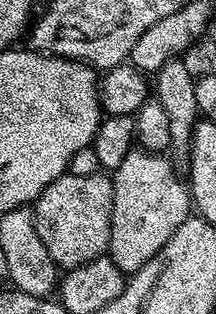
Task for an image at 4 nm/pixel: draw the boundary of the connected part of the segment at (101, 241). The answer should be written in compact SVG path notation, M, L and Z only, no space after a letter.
M104 171L94 175L67 172L40 192L32 209L34 227L38 229L38 239L42 239L46 251L50 251L50 259L54 259L61 270L82 267L82 263L90 263L107 254L113 199L112 179Z

